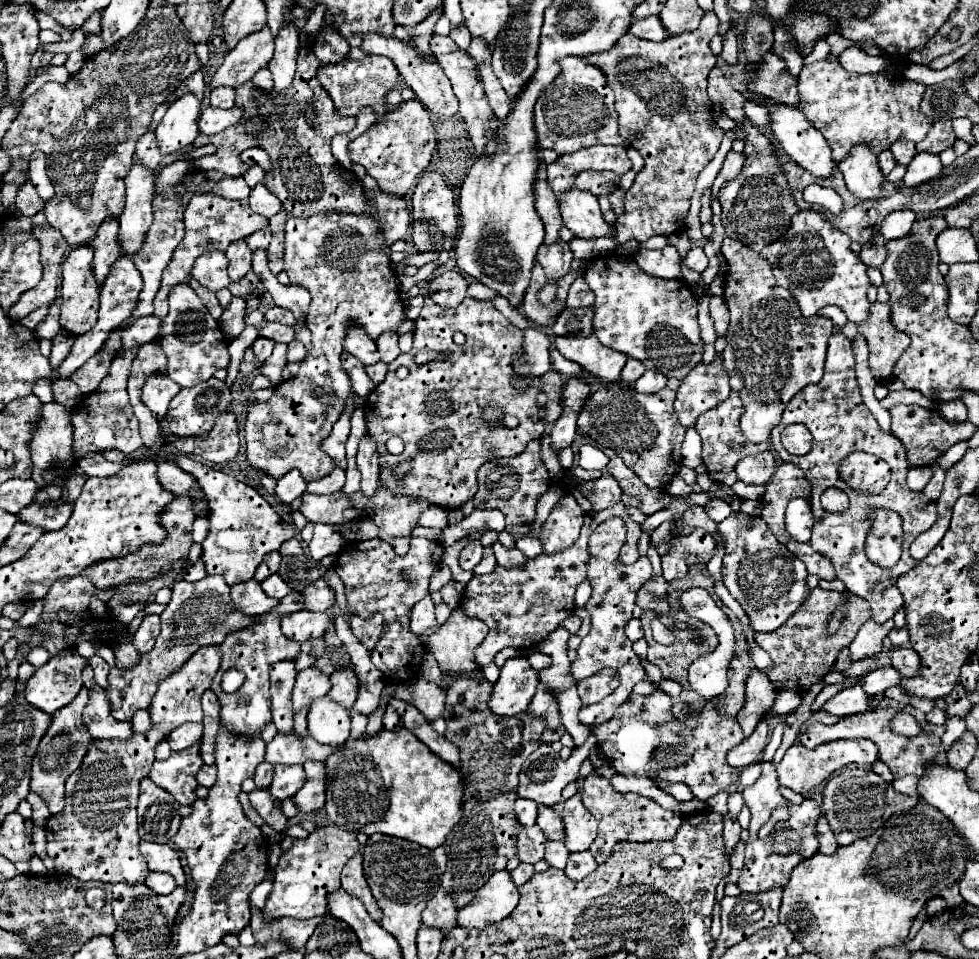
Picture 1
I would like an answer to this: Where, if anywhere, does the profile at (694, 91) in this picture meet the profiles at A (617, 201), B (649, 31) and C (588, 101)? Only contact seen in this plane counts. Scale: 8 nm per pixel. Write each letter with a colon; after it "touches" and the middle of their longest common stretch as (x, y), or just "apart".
A: touches (623, 205)
B: touches (647, 39)
C: touches (614, 98)

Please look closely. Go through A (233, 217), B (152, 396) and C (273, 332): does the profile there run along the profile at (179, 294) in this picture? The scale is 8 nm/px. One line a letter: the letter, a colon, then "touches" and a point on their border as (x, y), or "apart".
A: touches (168, 297)
B: touches (173, 381)
C: apart

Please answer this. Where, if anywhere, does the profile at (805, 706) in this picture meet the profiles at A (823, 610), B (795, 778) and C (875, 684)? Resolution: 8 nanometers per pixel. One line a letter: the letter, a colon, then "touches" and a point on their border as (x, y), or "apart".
A: touches (811, 685)
B: touches (786, 751)
C: apart

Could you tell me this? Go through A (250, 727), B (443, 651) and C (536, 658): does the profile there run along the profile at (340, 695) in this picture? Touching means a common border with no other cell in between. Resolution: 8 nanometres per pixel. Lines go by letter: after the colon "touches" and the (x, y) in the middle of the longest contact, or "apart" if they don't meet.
A: apart
B: apart
C: apart

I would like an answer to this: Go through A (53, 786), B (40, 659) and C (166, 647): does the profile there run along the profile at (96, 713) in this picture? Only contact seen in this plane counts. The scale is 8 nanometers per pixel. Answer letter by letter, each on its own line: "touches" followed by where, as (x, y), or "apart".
A: touches (82, 716)
B: apart
C: touches (110, 709)

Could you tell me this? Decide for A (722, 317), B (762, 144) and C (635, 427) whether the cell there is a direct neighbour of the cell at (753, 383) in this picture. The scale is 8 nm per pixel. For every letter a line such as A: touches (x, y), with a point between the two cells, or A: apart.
A: touches (728, 312)
B: touches (743, 244)
C: apart

